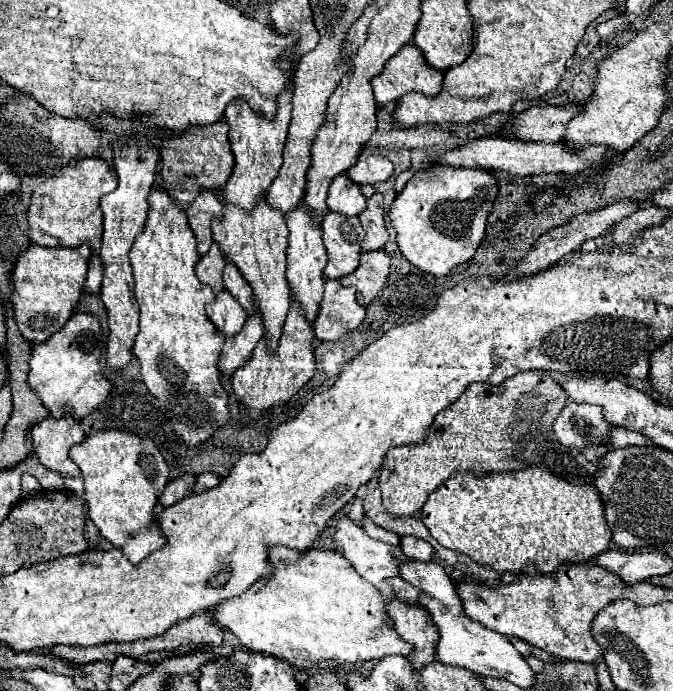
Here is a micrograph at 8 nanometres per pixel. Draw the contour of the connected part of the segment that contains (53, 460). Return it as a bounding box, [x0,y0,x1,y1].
[32,413,84,477]

